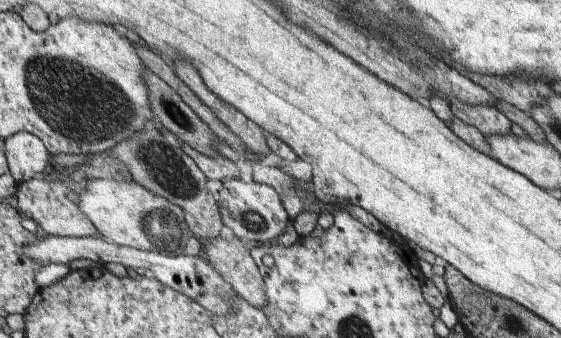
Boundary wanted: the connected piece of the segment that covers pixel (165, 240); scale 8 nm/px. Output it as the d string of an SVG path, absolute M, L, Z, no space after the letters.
M93 179L83 183L87 184L87 189L78 194L79 208L106 241L137 250L161 251L172 256L188 253L193 233L191 225L188 225L187 213L180 206L134 181Z

